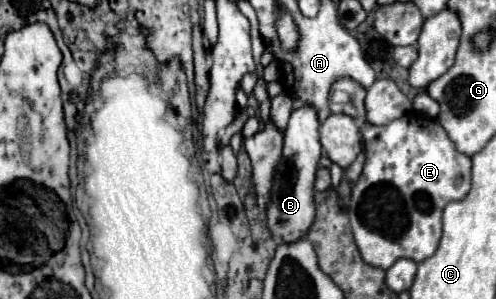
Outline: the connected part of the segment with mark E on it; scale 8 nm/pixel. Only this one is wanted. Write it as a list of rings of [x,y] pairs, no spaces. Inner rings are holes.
[[[403,115],[383,127],[363,123],[361,135],[365,139],[367,161],[361,181],[351,187],[349,219],[363,261],[373,267],[389,269],[401,257],[417,263],[431,257],[441,239],[443,207],[449,201],[463,199],[471,189],[471,157],[457,151],[455,143],[449,139],[437,119],[425,119],[419,115]]]

